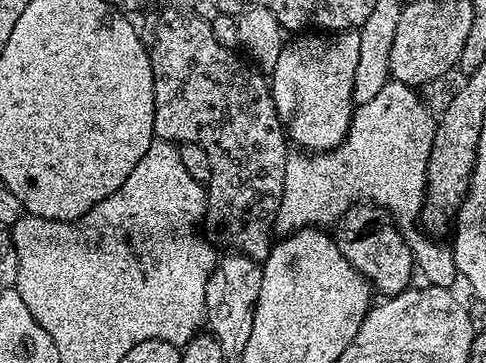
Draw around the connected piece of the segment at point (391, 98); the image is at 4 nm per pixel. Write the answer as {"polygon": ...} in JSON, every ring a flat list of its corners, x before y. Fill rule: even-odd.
{"polygon":[[390,79,370,103,353,108,348,134,338,147,327,153,289,152,274,229,277,234,287,235,309,227,332,227,354,205,379,205,388,210,403,233,415,268,424,272,423,280,434,287,452,289,458,274,451,248,443,249,417,225,436,121,416,93,413,86]]}

